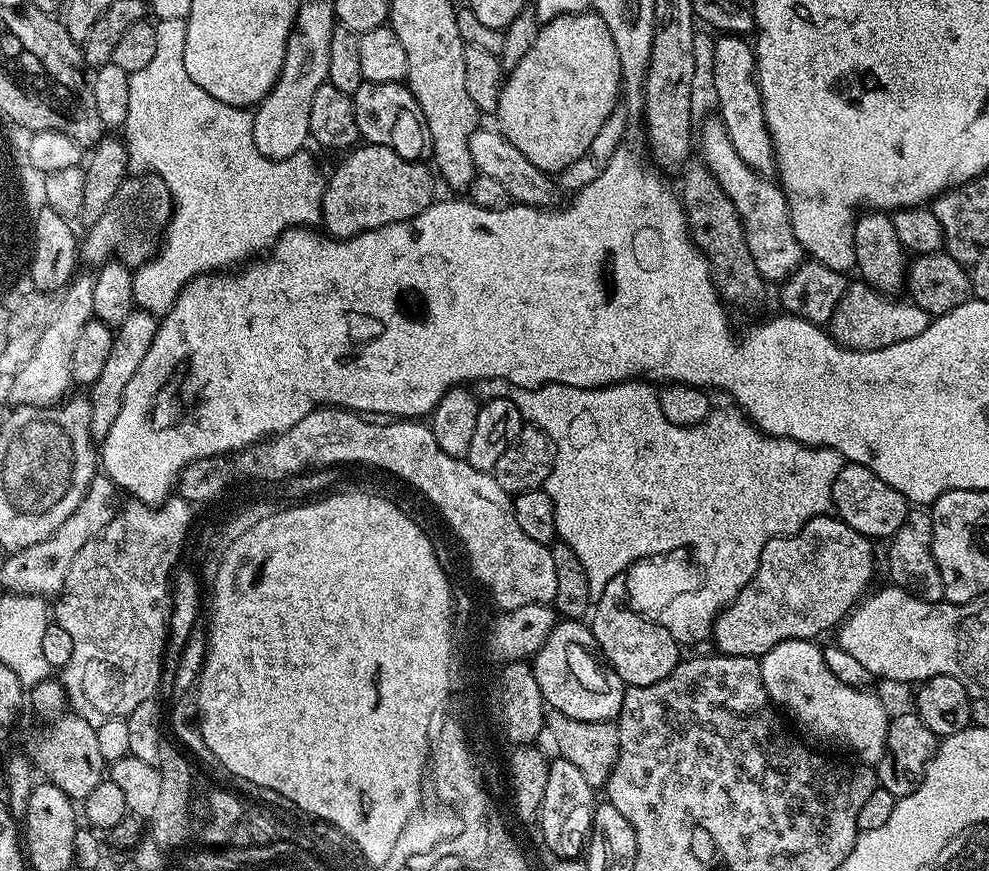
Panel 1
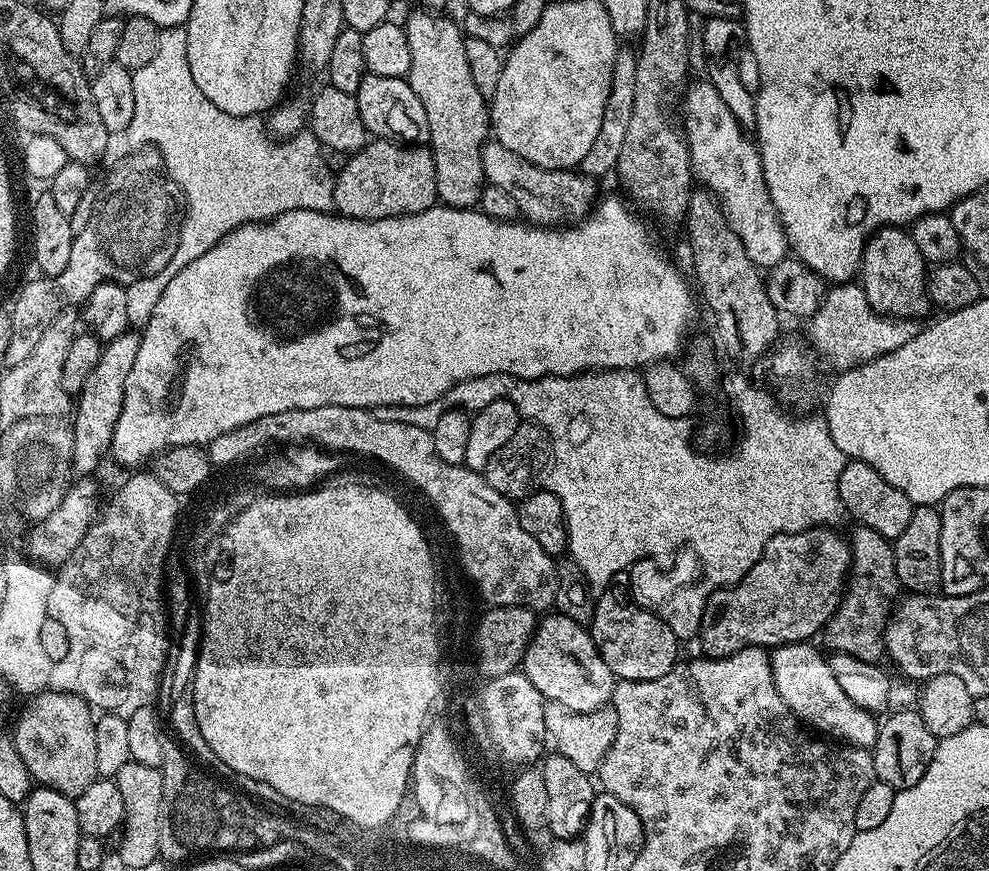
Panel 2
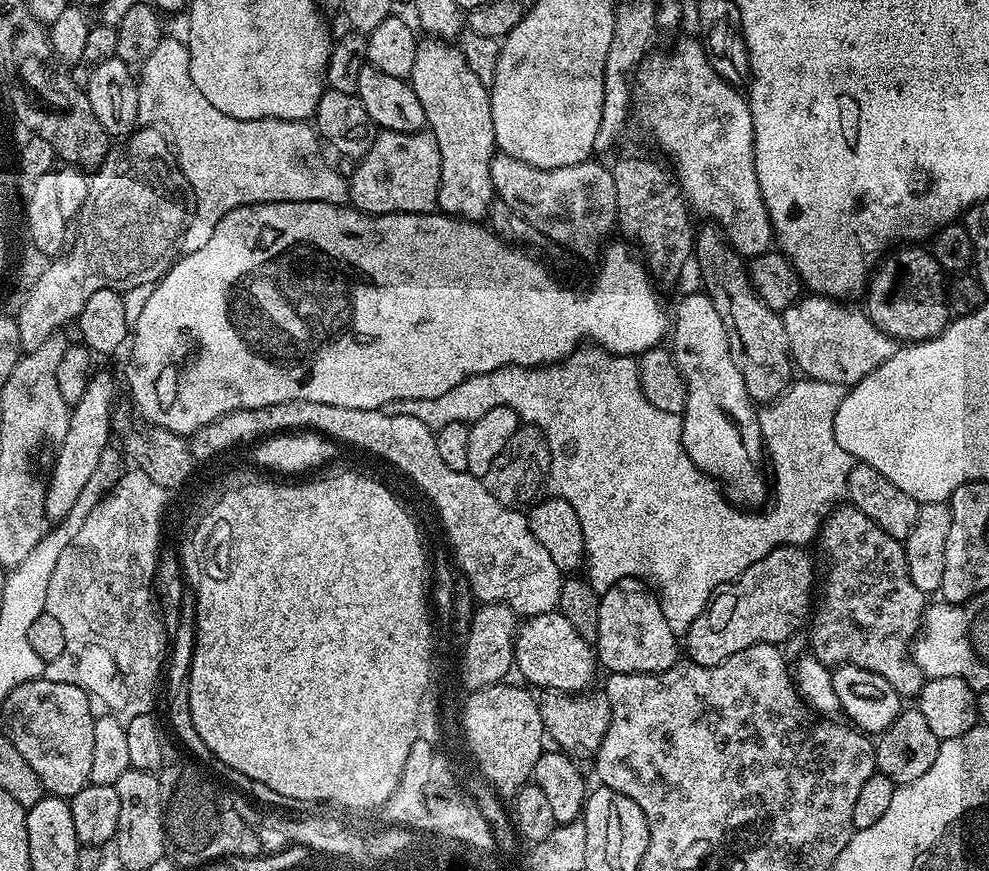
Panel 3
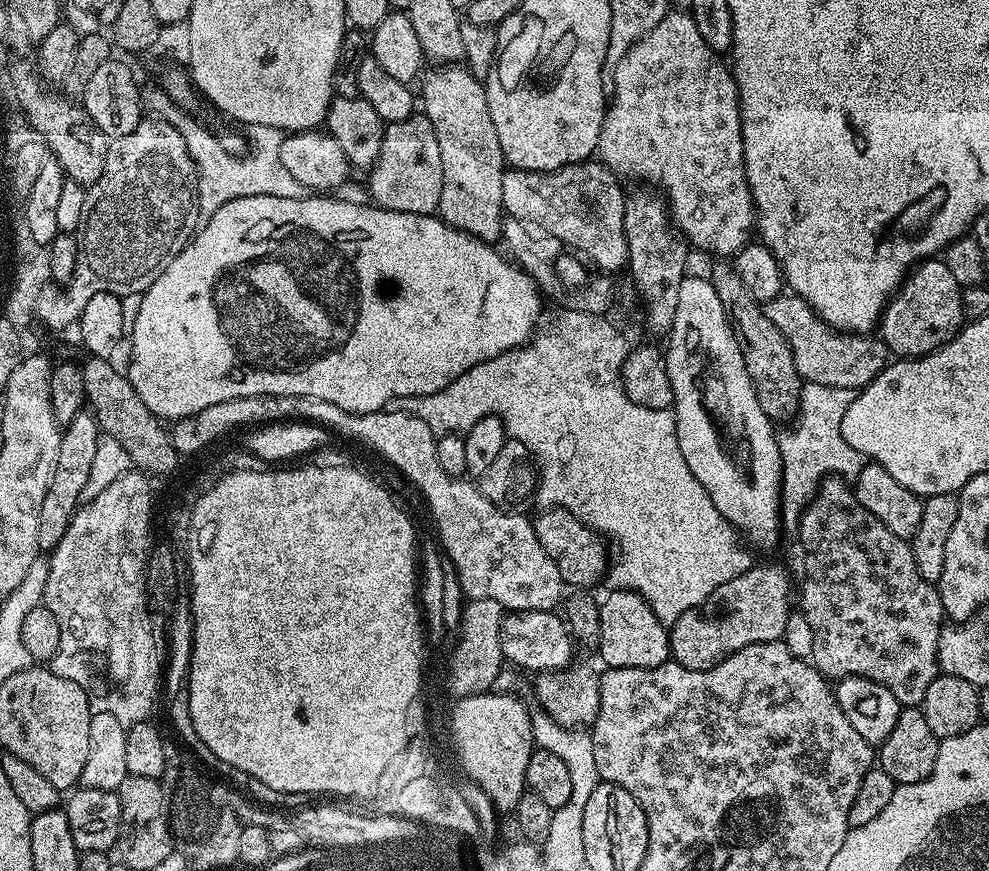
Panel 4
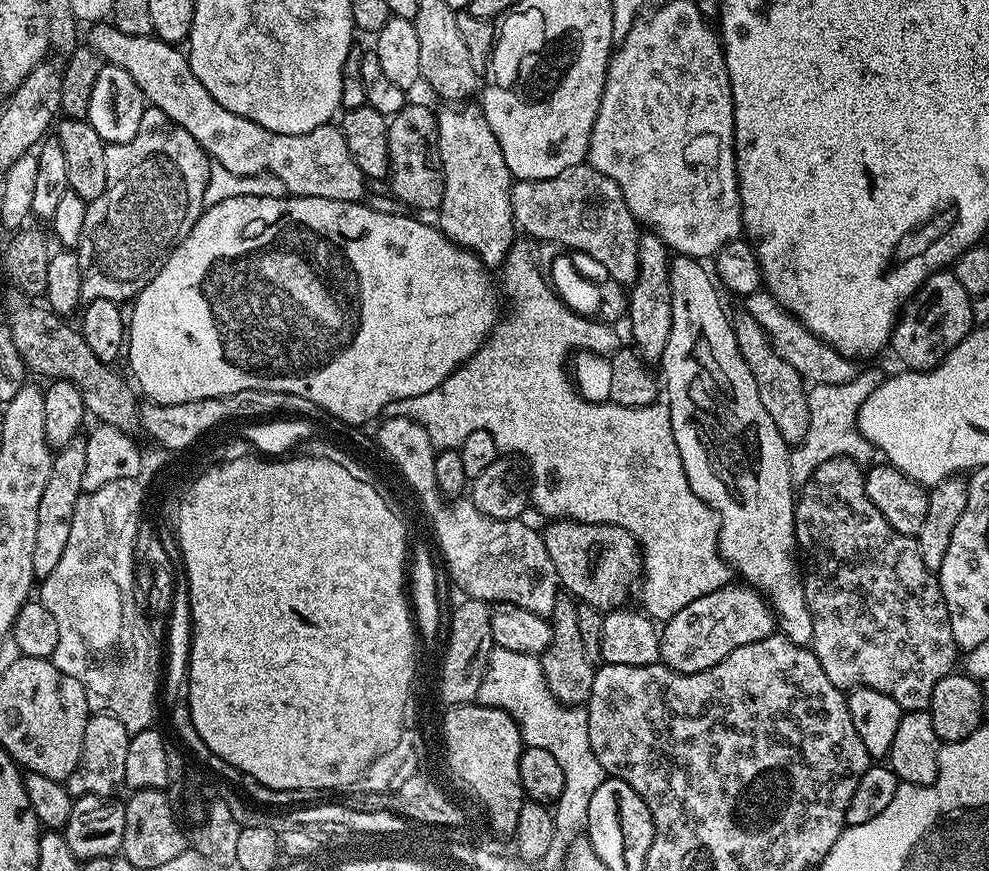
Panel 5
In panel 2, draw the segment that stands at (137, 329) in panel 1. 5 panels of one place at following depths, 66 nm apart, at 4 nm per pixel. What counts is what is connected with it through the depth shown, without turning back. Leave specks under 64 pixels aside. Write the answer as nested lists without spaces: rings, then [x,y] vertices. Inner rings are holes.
[[[129,330],[118,338],[107,341],[100,349],[98,366],[90,370],[90,378],[86,378],[86,386],[82,386],[80,395],[74,400],[74,415],[70,420],[74,450],[72,451],[72,467],[77,473],[92,474],[99,466],[100,459],[107,457],[112,451],[114,426],[118,426],[118,418],[122,414],[122,402],[126,394],[126,378],[130,378],[130,366],[134,366],[134,358],[138,358],[140,332]]]

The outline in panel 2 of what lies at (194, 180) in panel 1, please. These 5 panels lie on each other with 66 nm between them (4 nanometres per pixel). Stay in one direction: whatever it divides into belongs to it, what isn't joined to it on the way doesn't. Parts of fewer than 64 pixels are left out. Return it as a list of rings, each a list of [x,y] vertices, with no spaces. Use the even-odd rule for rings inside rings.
[[[187,27],[161,28],[158,34],[158,51],[154,53],[154,58],[150,58],[146,66],[132,73],[134,118],[130,118],[126,139],[132,146],[151,146],[160,153],[168,175],[176,181],[186,201],[178,250],[174,250],[174,258],[170,258],[170,262],[158,275],[138,278],[126,287],[128,323],[132,326],[147,324],[150,314],[154,312],[154,306],[158,306],[158,298],[162,298],[162,292],[166,290],[168,280],[190,266],[190,262],[194,262],[196,258],[202,258],[206,250],[213,248],[235,228],[272,220],[278,214],[286,214],[286,210],[327,212],[334,202],[334,168],[324,161],[326,152],[316,135],[310,130],[301,130],[288,139],[276,139],[270,135],[260,116],[235,116],[226,114],[226,110],[218,110],[218,106],[214,106],[214,102],[210,102],[210,98],[206,98],[206,94],[198,90],[198,82],[194,82],[194,74],[190,74],[187,45]]]

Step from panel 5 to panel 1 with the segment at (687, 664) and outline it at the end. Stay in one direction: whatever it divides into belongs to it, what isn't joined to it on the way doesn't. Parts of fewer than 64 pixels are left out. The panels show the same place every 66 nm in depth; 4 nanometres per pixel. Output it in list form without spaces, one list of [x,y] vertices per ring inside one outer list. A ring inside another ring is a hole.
[[[835,514],[815,516],[793,536],[779,536],[766,542],[754,578],[746,582],[746,586],[712,622],[710,640],[711,643],[716,643],[715,651],[721,656],[759,658],[787,640],[815,641],[820,638],[816,636],[830,631],[832,627],[833,631],[869,591],[868,583],[871,582],[872,571],[876,568],[876,552],[872,549],[872,544],[869,537],[846,526],[846,522],[842,522]]]

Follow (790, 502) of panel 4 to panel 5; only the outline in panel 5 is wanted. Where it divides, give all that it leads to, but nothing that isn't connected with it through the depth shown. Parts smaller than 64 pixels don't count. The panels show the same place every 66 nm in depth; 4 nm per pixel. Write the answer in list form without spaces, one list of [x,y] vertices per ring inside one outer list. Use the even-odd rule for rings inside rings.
[[[859,371],[850,382],[841,384],[812,384],[808,394],[810,406],[810,430],[806,430],[806,438],[795,445],[790,452],[790,470],[792,483],[802,486],[814,474],[822,462],[830,462],[835,456],[847,456],[862,437],[856,427],[856,419],[860,413],[862,402],[874,394],[874,390],[885,380],[885,373]]]

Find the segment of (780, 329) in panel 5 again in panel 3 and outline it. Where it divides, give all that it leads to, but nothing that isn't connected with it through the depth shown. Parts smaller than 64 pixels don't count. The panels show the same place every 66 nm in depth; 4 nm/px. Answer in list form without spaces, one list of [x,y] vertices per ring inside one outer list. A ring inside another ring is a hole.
[[[804,294],[782,313],[792,363],[809,380],[851,386],[896,353],[898,341],[878,330],[863,307],[847,308],[844,304],[830,296]]]

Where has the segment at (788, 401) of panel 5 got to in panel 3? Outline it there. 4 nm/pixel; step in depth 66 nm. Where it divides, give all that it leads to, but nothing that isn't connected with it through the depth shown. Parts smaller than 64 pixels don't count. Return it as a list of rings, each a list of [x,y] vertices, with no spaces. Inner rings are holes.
[[[704,226],[694,236],[694,264],[700,267],[700,280],[703,291],[714,302],[714,310],[718,310],[718,318],[726,326],[726,338],[730,342],[730,354],[742,374],[742,382],[746,382],[748,397],[757,405],[767,406],[773,400],[777,400],[782,393],[788,391],[789,384],[793,383],[794,365],[792,353],[788,351],[788,339],[786,338],[786,326],[781,313],[770,310],[766,302],[752,289],[752,279],[748,277],[745,257],[734,251],[731,244],[724,238],[723,232],[715,226]]]

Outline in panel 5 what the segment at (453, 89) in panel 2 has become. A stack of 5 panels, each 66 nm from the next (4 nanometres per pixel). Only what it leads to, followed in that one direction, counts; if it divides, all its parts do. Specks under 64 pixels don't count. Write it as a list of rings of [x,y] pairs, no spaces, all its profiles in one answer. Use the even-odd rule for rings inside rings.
[[[448,102],[444,109],[436,112],[438,122],[438,150],[442,158],[444,171],[444,193],[438,209],[440,221],[438,227],[444,235],[473,252],[489,270],[499,269],[504,259],[517,243],[518,229],[516,219],[512,216],[512,185],[514,177],[506,166],[506,158],[502,158],[502,146],[498,146],[498,138],[494,138],[494,130],[490,130],[490,122],[486,122],[483,107],[476,102]]]

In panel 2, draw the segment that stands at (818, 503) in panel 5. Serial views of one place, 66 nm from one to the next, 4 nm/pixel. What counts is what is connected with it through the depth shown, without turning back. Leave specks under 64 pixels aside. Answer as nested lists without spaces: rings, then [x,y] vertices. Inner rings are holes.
[[[856,526],[853,529],[850,535],[852,566],[848,570],[848,582],[844,585],[844,595],[836,613],[823,629],[822,637],[832,652],[845,652],[854,658],[862,658],[868,664],[875,664],[881,659],[879,656],[885,655],[884,630],[894,611],[894,601],[901,595],[902,589],[898,570],[894,566],[892,544],[885,536],[869,528]]]

